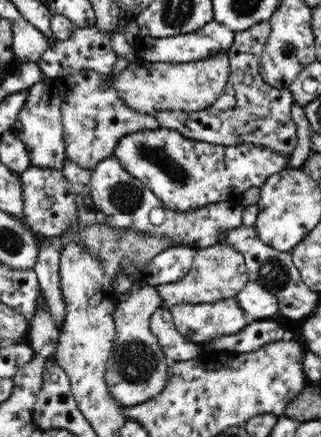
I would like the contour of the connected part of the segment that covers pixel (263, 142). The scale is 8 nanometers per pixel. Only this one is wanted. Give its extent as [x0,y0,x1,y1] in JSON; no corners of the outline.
[154,21,297,157]

